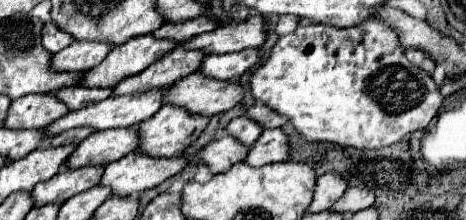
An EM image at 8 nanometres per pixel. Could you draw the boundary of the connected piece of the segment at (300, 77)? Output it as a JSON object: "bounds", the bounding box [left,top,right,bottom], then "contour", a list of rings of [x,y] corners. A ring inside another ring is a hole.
{"bounds":[250,18,444,148],"contour":[[[370,18],[370,22],[362,22],[362,26],[352,26],[350,30],[310,24],[300,26],[292,34],[280,36],[270,56],[252,74],[250,88],[256,100],[268,104],[278,114],[288,116],[308,142],[332,142],[354,148],[390,146],[416,130],[424,130],[444,102],[432,76],[404,56],[398,30],[378,18]]]}

